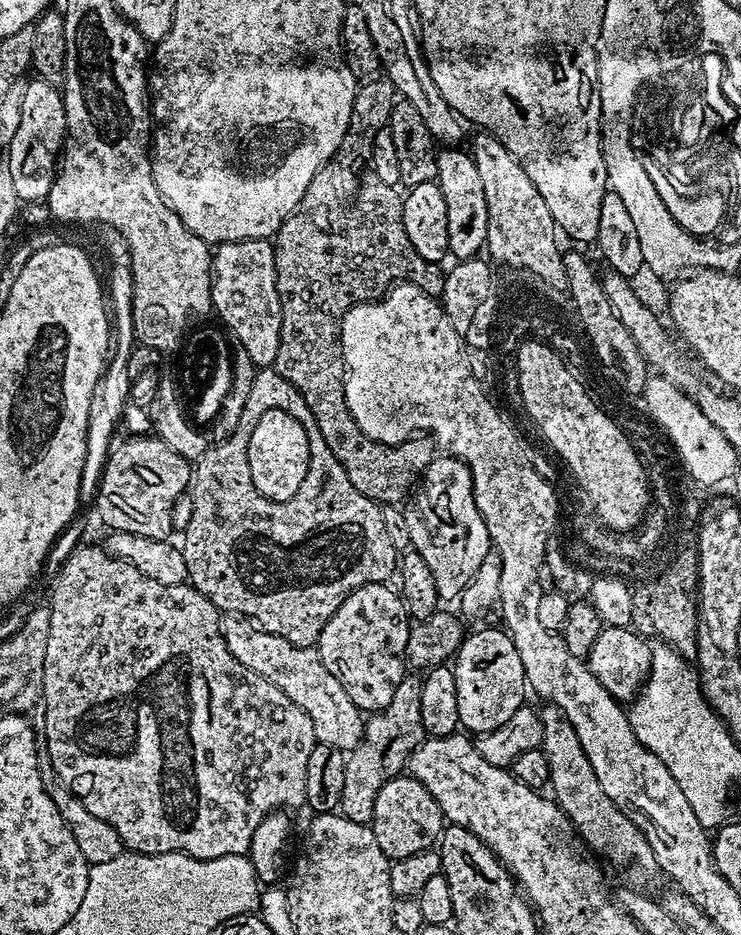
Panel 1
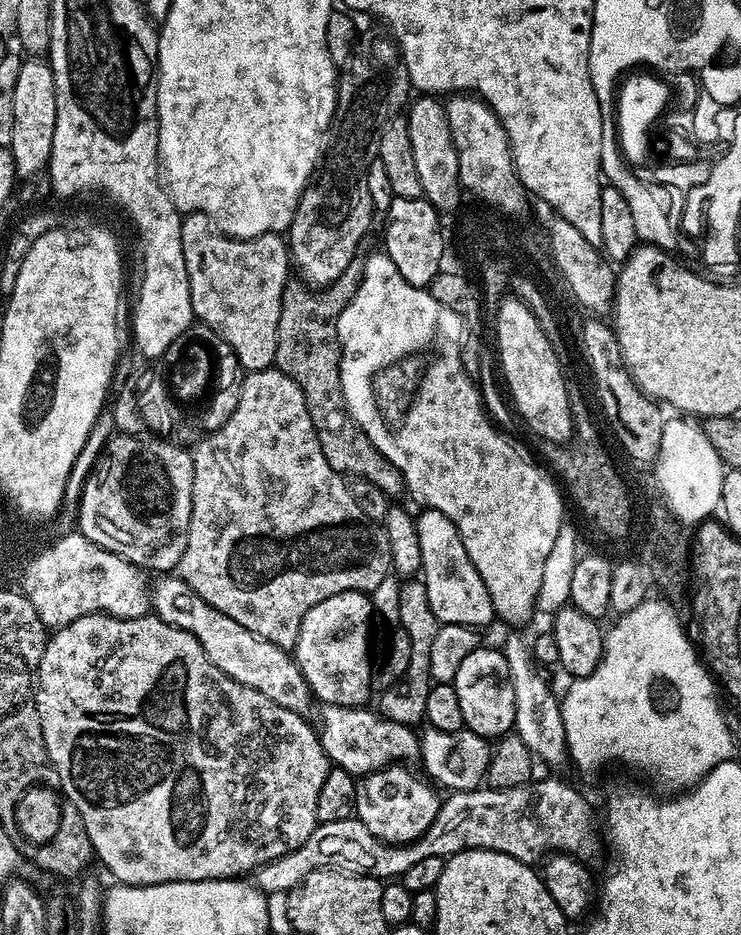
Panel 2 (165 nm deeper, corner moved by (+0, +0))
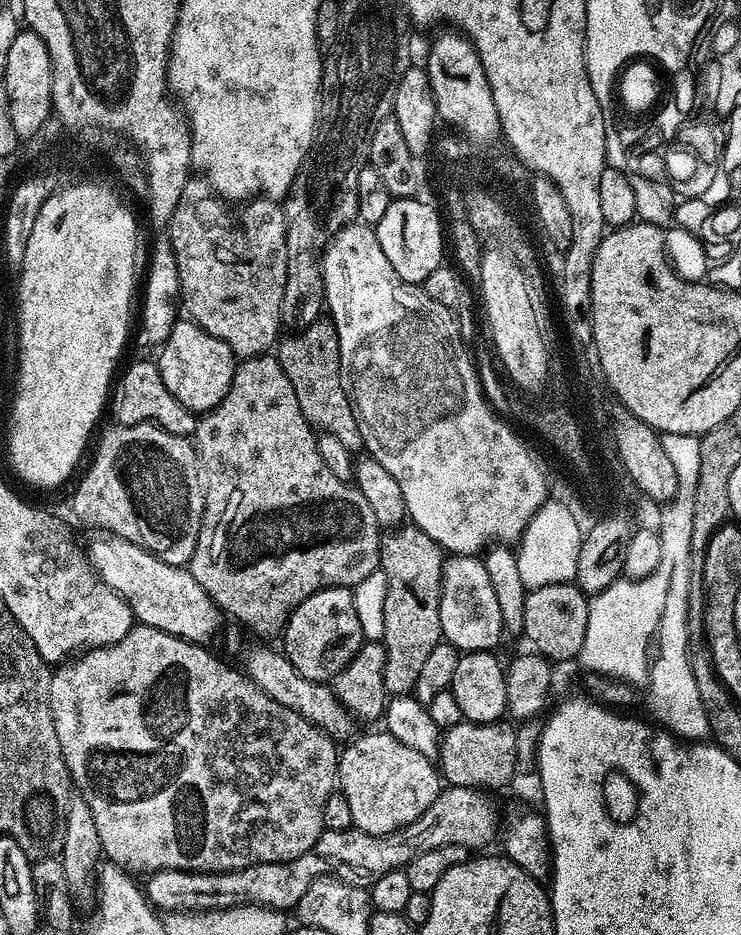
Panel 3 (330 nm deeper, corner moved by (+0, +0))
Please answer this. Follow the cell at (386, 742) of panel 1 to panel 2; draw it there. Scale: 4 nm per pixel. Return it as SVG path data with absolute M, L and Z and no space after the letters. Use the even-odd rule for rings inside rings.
M408 578L399 585L398 618L399 627L406 630L410 638L410 662L406 666L404 675L394 681L390 687L379 693L380 705L378 711L387 720L399 724L416 726L421 723L426 714L426 694L430 694L433 678L430 672L430 644L432 643L438 621L434 618L434 610L430 610L430 598L426 598L426 586L423 579Z

